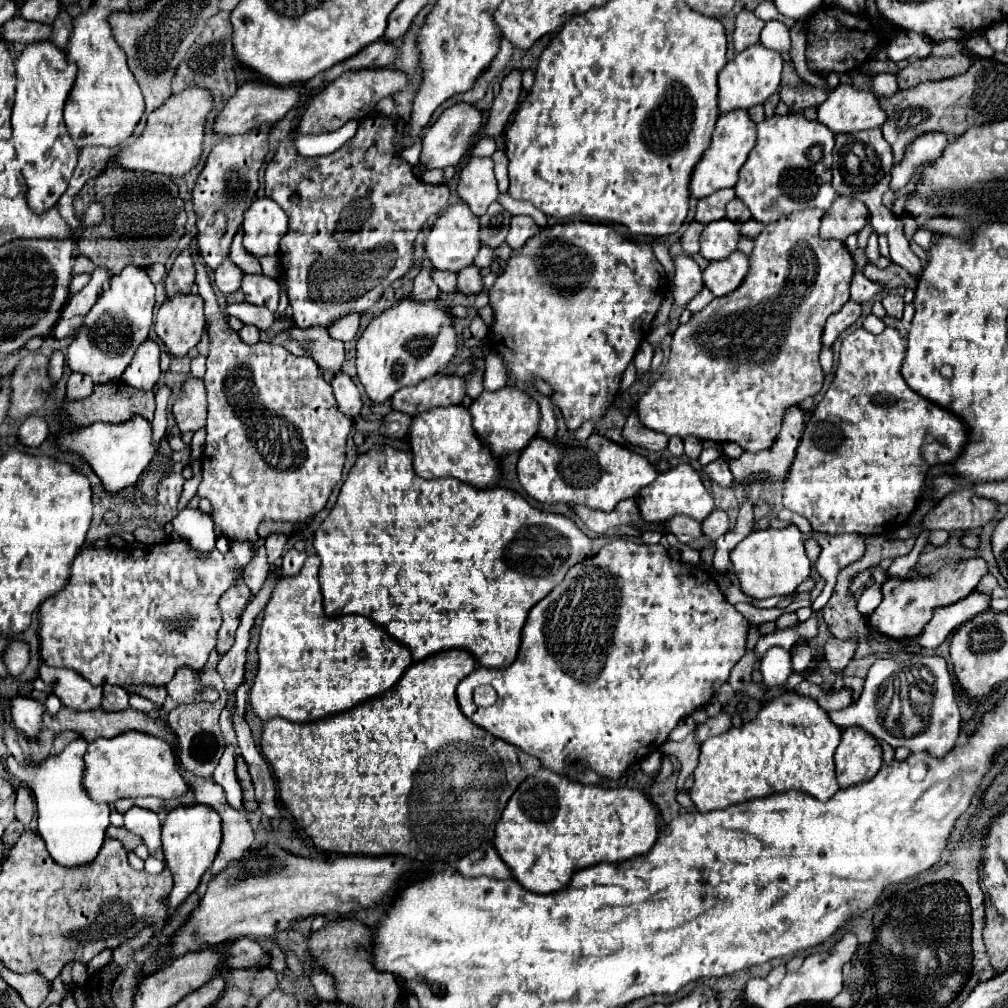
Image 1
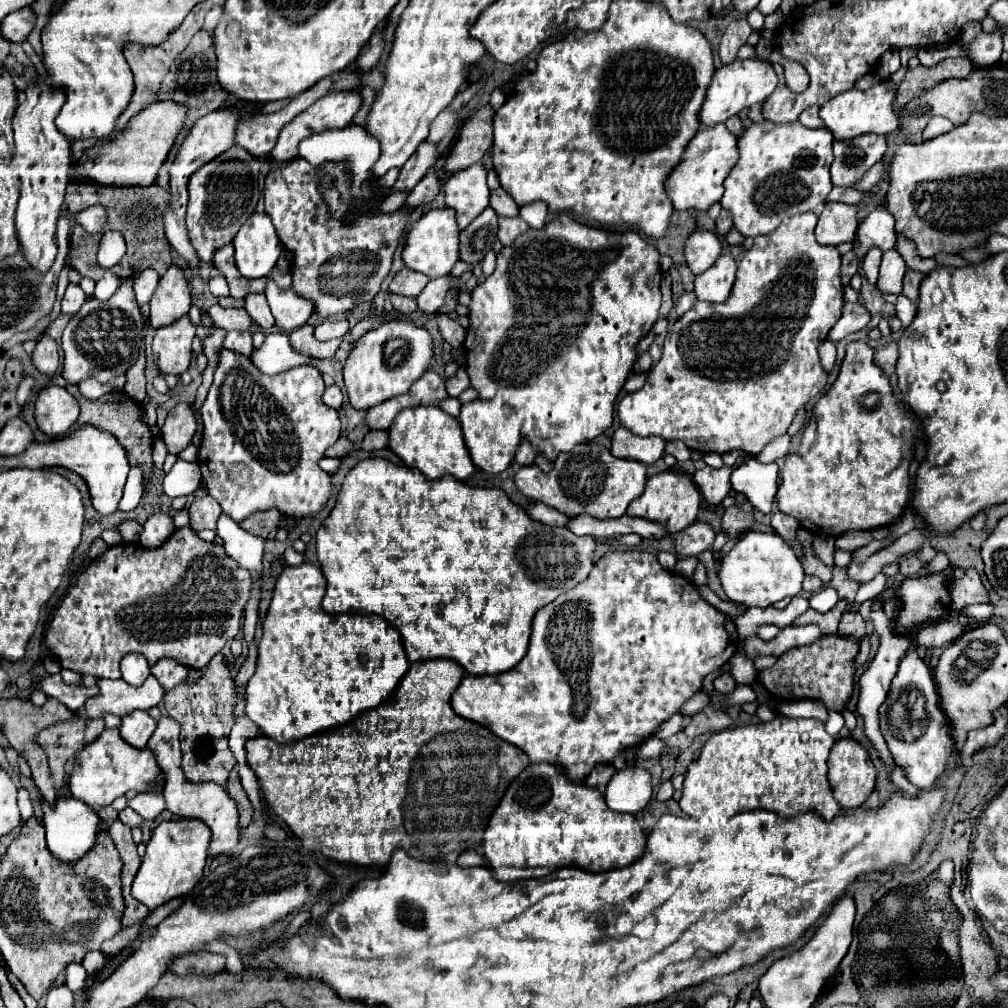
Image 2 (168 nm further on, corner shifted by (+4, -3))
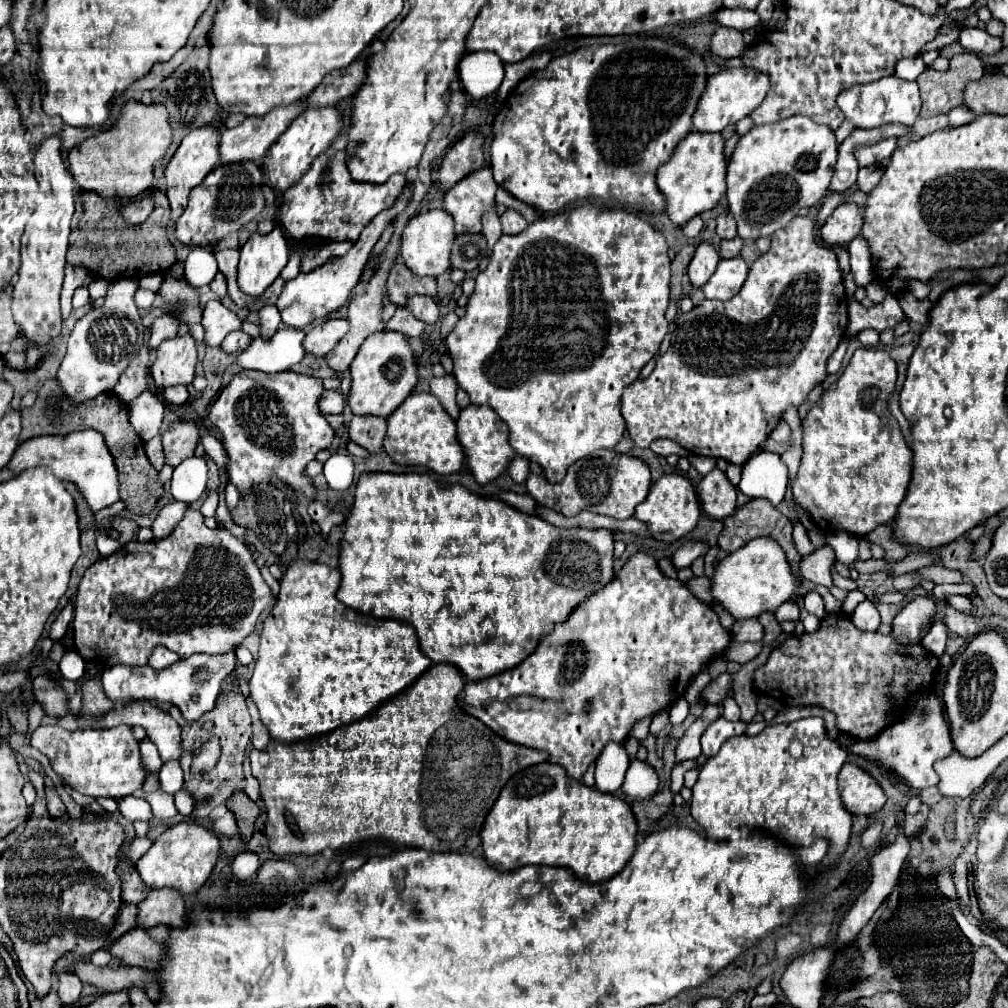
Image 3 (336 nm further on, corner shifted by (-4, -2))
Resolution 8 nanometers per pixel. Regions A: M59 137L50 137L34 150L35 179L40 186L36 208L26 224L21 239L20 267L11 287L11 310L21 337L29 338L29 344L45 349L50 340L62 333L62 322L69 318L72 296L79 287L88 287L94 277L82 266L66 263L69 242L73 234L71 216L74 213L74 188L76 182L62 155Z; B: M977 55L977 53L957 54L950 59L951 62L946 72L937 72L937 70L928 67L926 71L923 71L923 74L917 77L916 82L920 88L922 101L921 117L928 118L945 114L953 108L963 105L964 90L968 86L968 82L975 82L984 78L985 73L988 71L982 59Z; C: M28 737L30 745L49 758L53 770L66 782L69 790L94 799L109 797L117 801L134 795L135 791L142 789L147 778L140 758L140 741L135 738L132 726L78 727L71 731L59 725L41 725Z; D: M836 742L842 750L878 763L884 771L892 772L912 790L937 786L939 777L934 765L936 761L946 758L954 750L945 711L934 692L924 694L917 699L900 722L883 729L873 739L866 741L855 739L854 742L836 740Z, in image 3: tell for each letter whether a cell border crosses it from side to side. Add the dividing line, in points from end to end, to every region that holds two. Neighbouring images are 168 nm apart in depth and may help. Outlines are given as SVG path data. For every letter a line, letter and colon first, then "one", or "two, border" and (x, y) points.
A: two, border (67, 264), (63, 271), (63, 280), (59, 290), (59, 307), (64, 318)
B: one
C: one
D: one

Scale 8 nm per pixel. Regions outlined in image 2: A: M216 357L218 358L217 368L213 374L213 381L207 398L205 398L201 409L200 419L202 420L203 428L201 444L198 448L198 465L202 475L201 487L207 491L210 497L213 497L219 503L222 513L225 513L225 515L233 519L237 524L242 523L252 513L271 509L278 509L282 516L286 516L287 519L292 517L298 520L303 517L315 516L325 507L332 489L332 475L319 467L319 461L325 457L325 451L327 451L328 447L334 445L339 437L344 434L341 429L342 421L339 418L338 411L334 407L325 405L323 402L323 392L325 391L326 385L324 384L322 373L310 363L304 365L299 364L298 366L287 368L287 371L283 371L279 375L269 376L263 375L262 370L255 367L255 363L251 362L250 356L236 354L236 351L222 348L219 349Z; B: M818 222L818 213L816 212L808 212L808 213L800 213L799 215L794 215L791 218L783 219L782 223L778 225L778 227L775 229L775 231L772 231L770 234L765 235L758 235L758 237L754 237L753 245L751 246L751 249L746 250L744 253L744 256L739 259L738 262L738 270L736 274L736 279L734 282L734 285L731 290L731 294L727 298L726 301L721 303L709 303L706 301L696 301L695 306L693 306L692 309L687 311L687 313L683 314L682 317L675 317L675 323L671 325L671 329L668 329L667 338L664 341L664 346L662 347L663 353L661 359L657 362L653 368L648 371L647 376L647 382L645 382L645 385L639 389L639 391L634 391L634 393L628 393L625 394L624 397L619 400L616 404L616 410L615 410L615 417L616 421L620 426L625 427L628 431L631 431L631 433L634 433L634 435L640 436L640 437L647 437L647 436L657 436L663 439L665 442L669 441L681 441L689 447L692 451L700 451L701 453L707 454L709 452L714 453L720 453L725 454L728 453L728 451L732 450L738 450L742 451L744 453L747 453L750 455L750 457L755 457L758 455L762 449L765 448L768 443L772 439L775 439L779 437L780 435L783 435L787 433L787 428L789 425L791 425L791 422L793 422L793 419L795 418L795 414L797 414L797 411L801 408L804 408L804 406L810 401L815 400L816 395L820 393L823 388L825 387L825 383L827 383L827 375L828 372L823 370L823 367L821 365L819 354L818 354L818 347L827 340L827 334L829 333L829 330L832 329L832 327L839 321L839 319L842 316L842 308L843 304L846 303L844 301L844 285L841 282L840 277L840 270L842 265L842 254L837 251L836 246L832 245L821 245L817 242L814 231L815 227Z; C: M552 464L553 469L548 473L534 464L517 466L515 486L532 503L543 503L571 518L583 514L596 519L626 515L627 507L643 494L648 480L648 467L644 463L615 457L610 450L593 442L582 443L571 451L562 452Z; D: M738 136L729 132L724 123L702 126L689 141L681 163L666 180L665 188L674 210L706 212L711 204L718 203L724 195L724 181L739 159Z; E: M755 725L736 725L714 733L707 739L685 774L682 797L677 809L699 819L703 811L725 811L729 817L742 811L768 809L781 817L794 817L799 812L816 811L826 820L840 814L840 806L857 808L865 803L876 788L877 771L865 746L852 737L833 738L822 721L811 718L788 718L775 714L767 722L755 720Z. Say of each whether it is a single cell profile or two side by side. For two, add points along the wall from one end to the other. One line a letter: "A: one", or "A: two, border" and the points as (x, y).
A: one
B: one
C: one
D: one
E: two, border (836, 739), (831, 745), (827, 758), (827, 780), (832, 795), (840, 805)

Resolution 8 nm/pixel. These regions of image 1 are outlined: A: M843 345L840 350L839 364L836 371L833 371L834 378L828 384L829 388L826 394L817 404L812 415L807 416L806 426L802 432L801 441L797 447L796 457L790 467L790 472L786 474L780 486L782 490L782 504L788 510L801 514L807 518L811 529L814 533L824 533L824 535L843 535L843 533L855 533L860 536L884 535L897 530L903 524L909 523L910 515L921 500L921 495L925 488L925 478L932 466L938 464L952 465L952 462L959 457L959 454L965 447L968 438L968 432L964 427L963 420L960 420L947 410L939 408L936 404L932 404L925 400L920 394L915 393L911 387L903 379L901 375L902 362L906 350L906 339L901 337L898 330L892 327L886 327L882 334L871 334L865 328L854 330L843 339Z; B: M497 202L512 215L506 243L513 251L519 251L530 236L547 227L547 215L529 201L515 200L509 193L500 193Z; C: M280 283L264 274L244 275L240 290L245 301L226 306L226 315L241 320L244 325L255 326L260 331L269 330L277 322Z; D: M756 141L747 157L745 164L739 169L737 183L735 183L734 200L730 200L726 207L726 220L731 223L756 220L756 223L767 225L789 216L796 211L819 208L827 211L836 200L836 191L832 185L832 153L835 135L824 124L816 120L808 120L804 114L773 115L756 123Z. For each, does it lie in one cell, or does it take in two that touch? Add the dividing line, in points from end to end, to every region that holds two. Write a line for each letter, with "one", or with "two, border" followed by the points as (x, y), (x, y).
A: one
B: two, border (512, 216), (515, 214), (526, 214), (540, 228)
C: two, border (243, 301), (267, 307), (276, 314)
D: two, border (736, 198), (746, 206), (751, 218)

